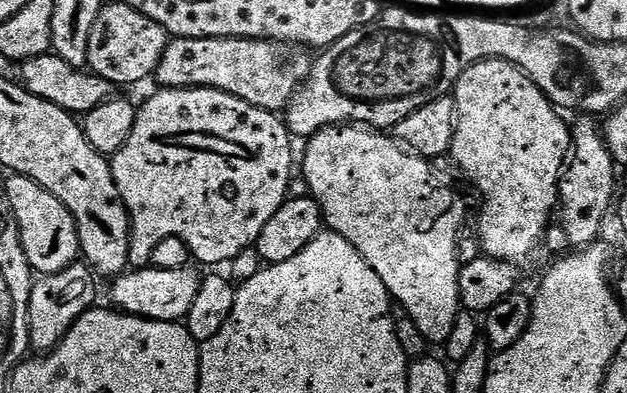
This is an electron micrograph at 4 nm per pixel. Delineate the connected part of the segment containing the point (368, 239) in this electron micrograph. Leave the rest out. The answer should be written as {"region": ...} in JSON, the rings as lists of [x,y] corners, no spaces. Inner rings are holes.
{"region":[[[331,127],[322,129],[313,137],[305,142],[306,154],[300,157],[300,173],[306,176],[306,185],[309,196],[322,208],[324,225],[331,233],[338,233],[344,239],[348,239],[348,243],[352,243],[352,247],[356,247],[356,251],[366,261],[366,268],[376,271],[376,275],[380,275],[380,279],[384,283],[384,287],[390,292],[391,298],[395,302],[398,301],[403,305],[405,316],[411,317],[416,323],[416,327],[420,331],[420,335],[424,335],[424,339],[431,346],[445,346],[448,335],[452,335],[452,327],[456,323],[460,306],[458,304],[458,242],[460,234],[463,232],[462,220],[466,217],[466,205],[453,193],[450,189],[441,189],[438,181],[434,178],[434,173],[430,170],[431,162],[425,157],[418,157],[414,153],[408,153],[401,145],[395,143],[389,136],[383,135],[378,131],[371,131],[366,127]]]}

